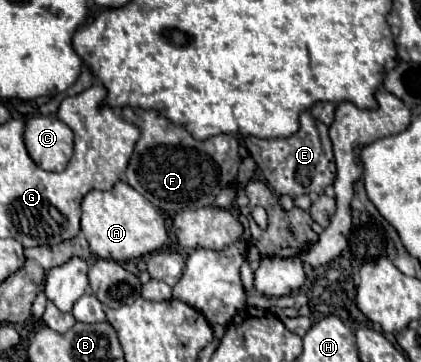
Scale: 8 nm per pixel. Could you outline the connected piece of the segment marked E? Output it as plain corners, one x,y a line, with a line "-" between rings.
307,110
299,116
297,134
279,140
261,140
247,136
245,148
257,162
257,168
263,172
269,188
279,196
289,194
291,198
297,198
303,194
323,194
325,188
335,180
335,162
327,126
315,120

